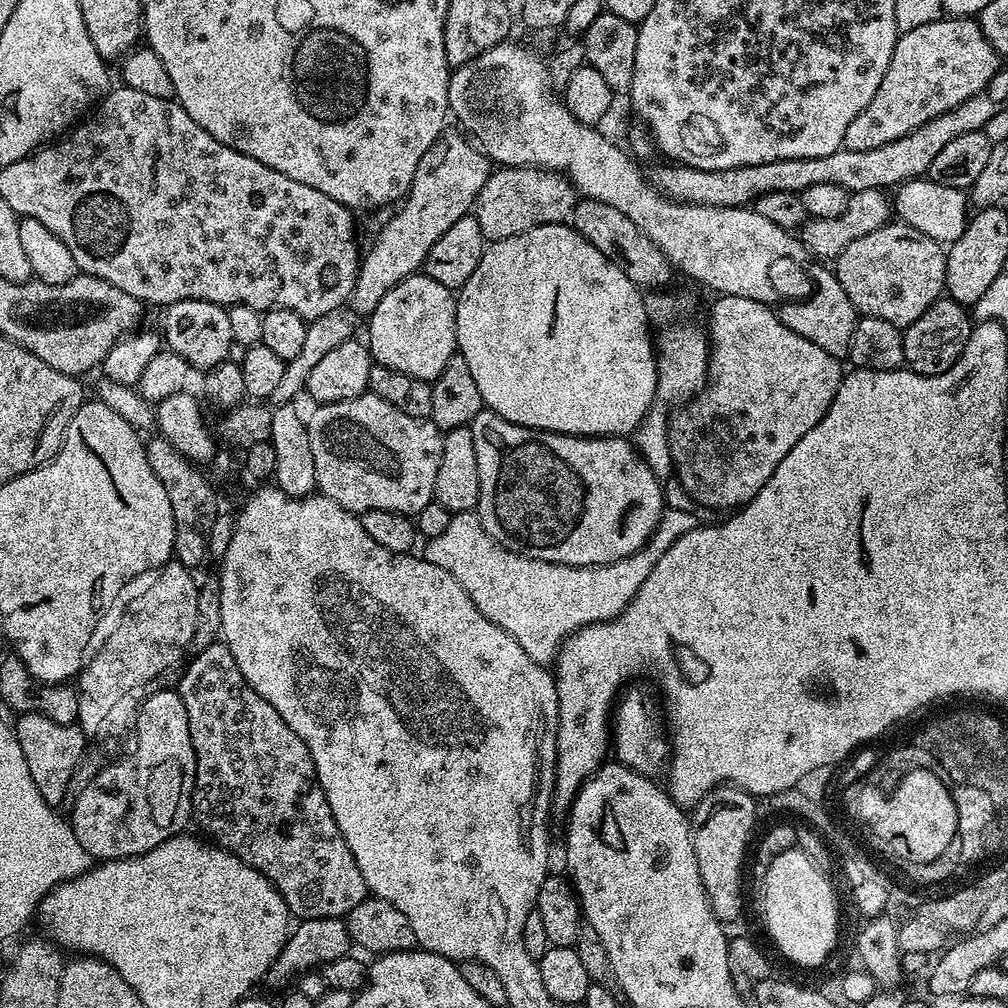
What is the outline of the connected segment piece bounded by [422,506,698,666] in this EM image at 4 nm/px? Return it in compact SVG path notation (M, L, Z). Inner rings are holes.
M668 506L660 515L658 526L652 531L648 543L634 554L618 558L618 562L609 564L570 566L542 562L538 558L506 550L506 546L502 546L497 540L490 538L490 534L486 534L475 511L457 512L450 518L450 526L446 526L443 534L427 537L425 544L428 545L422 549L422 555L434 566L442 566L446 574L451 574L458 581L458 586L462 586L462 590L470 594L470 602L474 602L474 606L478 606L478 610L486 614L490 622L494 622L494 626L506 630L506 634L510 634L510 638L514 638L514 642L518 642L518 646L522 646L522 650L526 650L526 654L530 654L534 662L548 666L555 661L564 641L573 636L579 628L584 628L588 624L600 624L604 620L613 620L615 616L622 614L622 610L626 610L626 606L638 594L646 578L650 578L650 572L654 570L662 554L666 554L666 550L670 550L670 546L674 546L674 542L682 538L682 534L697 527L698 520L695 520L686 509Z

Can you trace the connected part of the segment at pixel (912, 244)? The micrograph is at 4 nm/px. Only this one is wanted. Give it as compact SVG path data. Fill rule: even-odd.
M889 222L871 234L850 242L834 261L834 271L846 298L860 316L886 318L902 330L907 328L945 291L945 249L934 238L926 238L908 224Z

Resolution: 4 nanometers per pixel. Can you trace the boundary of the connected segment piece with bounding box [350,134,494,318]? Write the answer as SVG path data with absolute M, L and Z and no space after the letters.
M441 135L434 146L422 154L422 162L418 162L418 170L414 170L414 182L408 195L395 209L397 212L385 222L376 241L363 253L350 297L351 311L357 317L371 316L391 288L398 286L398 282L407 276L417 275L425 267L434 242L438 242L458 218L473 211L478 190L486 186L486 178L494 171L488 157L471 139L448 135Z

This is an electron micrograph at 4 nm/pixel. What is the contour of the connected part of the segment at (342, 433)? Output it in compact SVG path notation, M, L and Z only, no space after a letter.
M370 391L353 400L321 404L313 409L312 417L309 415L306 423L310 450L314 453L316 487L323 495L338 502L338 506L348 512L357 514L370 510L394 510L415 517L427 504L433 503L436 495L434 478L438 478L438 466L442 463L444 433L431 418L410 418L410 414L402 414L398 406L390 406L390 402Z

